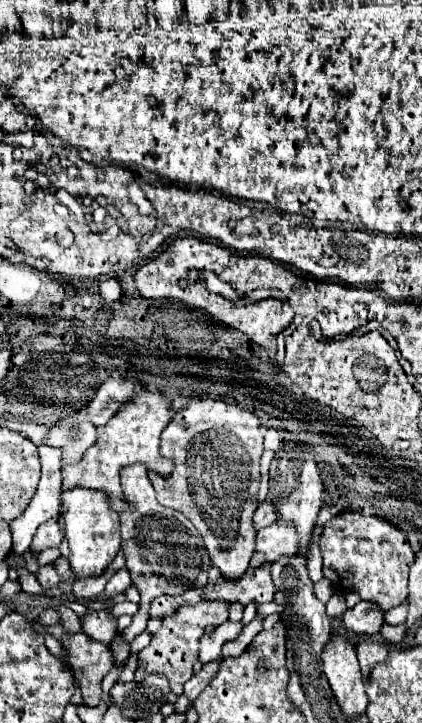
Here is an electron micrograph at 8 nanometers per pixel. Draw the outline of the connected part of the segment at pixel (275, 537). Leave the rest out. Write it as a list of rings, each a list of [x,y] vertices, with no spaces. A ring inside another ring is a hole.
[[[280,520],[272,526],[258,530],[256,550],[266,556],[268,562],[278,560],[280,556],[296,556],[300,548],[300,536],[292,522]]]

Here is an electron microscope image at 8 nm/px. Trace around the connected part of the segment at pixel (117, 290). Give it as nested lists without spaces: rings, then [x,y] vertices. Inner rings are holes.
[[[108,278],[100,284],[100,300],[110,304],[110,302],[116,302],[120,299],[122,286],[116,278]]]

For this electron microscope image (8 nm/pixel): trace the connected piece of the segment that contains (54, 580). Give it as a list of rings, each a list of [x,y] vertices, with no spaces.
[[[52,564],[40,566],[36,578],[38,578],[38,582],[40,582],[44,588],[54,588],[54,586],[58,586],[58,582],[60,582],[60,576],[56,574],[56,570],[54,570]]]

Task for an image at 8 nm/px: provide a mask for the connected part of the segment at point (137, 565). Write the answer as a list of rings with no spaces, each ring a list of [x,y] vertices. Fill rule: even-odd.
[[[128,464],[120,472],[122,496],[130,506],[126,512],[120,512],[122,550],[126,554],[126,568],[132,574],[132,584],[140,592],[140,610],[136,612],[132,624],[122,632],[128,642],[144,632],[150,620],[148,608],[154,598],[162,594],[176,596],[188,588],[202,588],[208,582],[208,552],[204,552],[200,534],[184,514],[166,508],[156,500],[146,472],[144,464]],[[170,554],[176,554],[176,560],[168,560]]]

